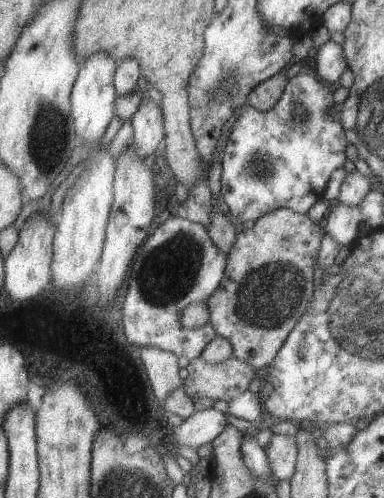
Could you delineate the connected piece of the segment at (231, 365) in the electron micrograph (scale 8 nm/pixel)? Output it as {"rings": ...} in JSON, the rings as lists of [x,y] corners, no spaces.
{"rings":[[[233,355],[229,360],[220,362],[219,364],[209,364],[209,362],[203,362],[201,357],[191,358],[186,366],[187,375],[182,380],[182,388],[185,394],[190,399],[194,398],[209,398],[209,400],[225,400],[230,401],[235,398],[241,392],[247,390],[249,381],[257,376],[254,373],[253,368],[241,360],[237,360]]]}

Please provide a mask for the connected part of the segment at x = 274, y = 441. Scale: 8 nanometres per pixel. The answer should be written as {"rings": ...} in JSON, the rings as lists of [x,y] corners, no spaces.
{"rings":[[[272,433],[269,444],[264,448],[267,464],[276,481],[289,480],[293,474],[296,462],[294,442],[293,436]]]}

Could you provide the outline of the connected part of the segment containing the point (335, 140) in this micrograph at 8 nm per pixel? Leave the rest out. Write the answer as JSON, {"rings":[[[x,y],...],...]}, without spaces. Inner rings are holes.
{"rings":[[[299,74],[287,79],[279,100],[265,112],[255,110],[251,105],[241,107],[239,116],[226,138],[221,157],[220,195],[229,209],[233,222],[261,218],[275,209],[289,209],[305,215],[307,210],[323,197],[325,184],[333,170],[345,164],[345,146],[348,142],[341,126],[340,117],[327,116],[327,108],[336,106],[333,103],[333,90],[321,84],[316,76]],[[295,108],[305,112],[305,118],[295,118]]]}

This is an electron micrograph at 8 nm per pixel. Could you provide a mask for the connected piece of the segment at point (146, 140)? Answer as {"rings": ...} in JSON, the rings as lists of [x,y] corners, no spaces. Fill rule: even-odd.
{"rings":[[[146,99],[145,104],[141,101],[137,112],[131,116],[130,123],[133,127],[133,146],[131,146],[131,150],[139,158],[153,155],[157,143],[164,138],[159,105],[150,99]]]}

